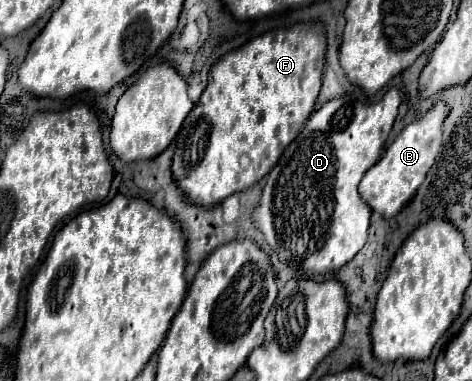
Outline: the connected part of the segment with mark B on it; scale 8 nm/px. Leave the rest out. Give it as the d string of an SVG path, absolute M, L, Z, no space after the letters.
M437 101L419 121L405 127L399 137L385 149L383 157L363 175L359 183L359 195L361 199L365 199L365 203L369 203L373 211L383 215L385 219L391 219L415 195L443 145L443 121L447 119L447 115L449 107L443 101Z

